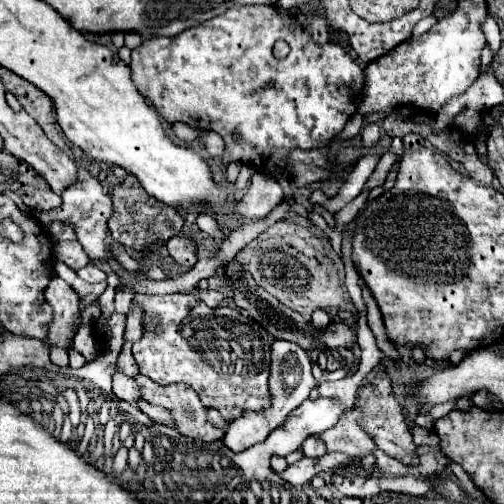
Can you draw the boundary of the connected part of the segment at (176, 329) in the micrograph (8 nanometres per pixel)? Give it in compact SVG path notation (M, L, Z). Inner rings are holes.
M136 294L134 304L144 308L144 316L160 316L156 332L144 332L142 340L134 344L132 352L140 372L160 386L184 382L192 386L206 408L218 408L226 422L234 420L242 412L260 412L270 404L268 374L270 374L270 342L268 332L264 332L252 318L230 306L208 308L194 294L168 294L168 296L148 296Z

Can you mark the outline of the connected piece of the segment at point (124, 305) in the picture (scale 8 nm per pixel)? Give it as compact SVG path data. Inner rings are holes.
M122 278L119 279L119 283L116 289L114 304L115 304L115 311L114 313L117 314L127 314L130 308L130 303L133 297L133 293L128 290L120 290L123 286L125 281Z

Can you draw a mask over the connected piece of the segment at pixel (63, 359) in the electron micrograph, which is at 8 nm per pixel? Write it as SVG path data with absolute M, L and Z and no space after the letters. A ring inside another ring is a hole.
M52 348L50 350L50 362L52 364L56 364L56 366L62 366L62 368L66 368L68 366L68 352L64 350L64 348Z

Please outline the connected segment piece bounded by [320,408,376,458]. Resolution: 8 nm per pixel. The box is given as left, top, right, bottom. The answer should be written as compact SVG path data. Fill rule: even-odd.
M348 410L344 414L344 420L340 420L332 430L326 430L320 434L320 438L326 442L328 452L346 452L352 458L362 458L366 454L372 454L376 450L374 440L358 428L358 410Z

